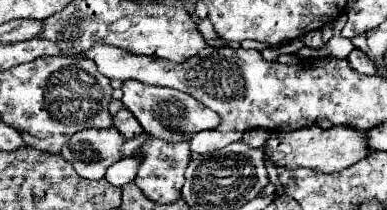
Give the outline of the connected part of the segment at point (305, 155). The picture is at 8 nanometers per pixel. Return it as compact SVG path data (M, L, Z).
M311 125L289 133L271 133L269 141L265 143L265 155L271 157L275 165L283 165L289 169L309 167L321 173L335 173L365 159L367 155L371 155L371 149L365 139L365 129L347 125L333 125L329 129L321 129L319 125Z

